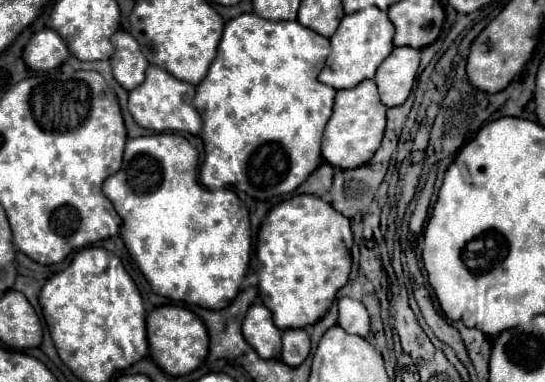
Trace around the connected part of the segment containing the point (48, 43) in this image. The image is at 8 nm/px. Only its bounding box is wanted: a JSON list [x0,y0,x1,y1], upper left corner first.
[23,29,69,71]

